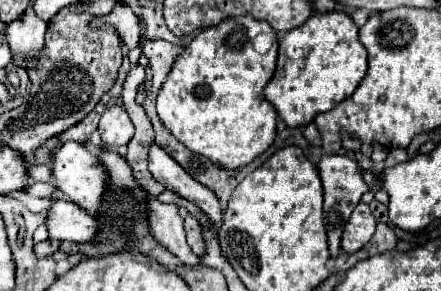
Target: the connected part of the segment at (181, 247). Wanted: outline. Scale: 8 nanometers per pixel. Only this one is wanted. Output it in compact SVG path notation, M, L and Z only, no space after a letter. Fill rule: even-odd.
M151 196L151 216L149 216L151 232L155 240L165 246L171 254L175 254L183 264L201 266L201 258L195 256L187 244L183 218L179 216L179 206L161 204Z

